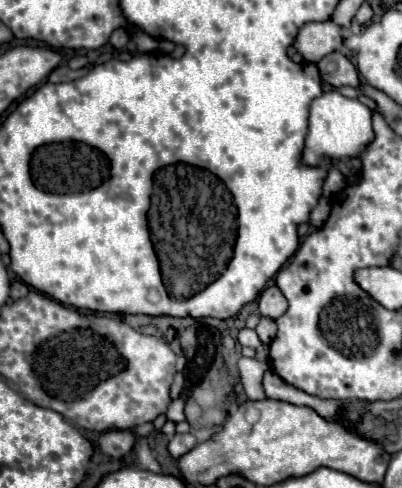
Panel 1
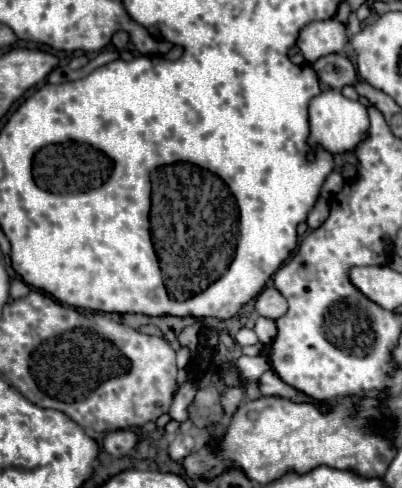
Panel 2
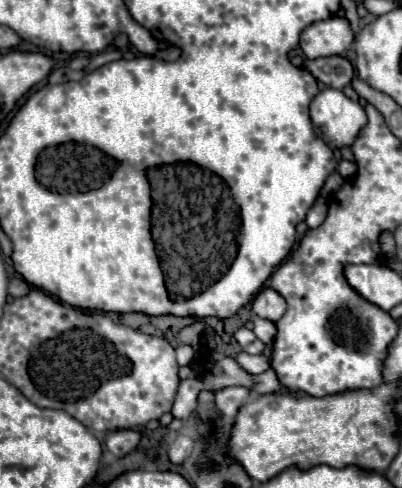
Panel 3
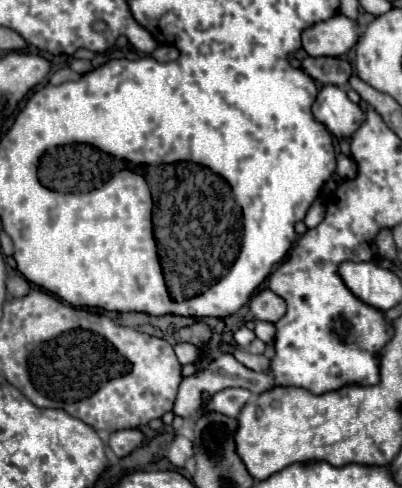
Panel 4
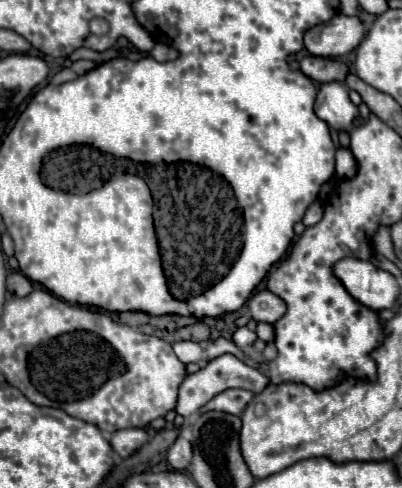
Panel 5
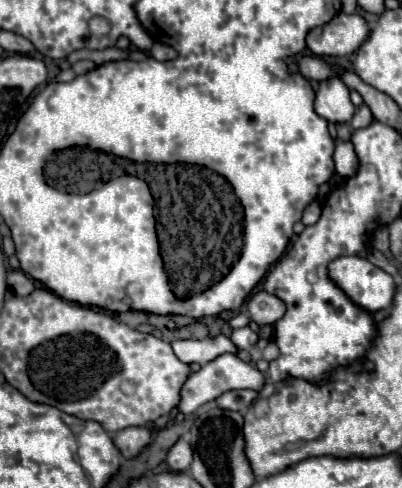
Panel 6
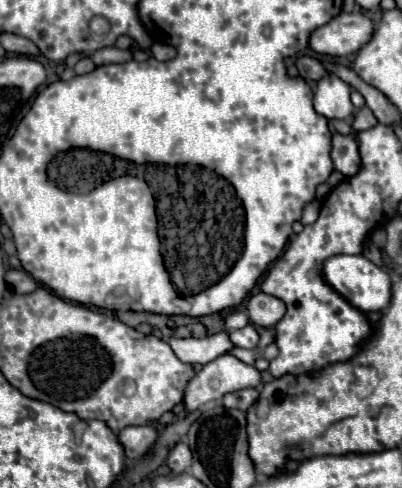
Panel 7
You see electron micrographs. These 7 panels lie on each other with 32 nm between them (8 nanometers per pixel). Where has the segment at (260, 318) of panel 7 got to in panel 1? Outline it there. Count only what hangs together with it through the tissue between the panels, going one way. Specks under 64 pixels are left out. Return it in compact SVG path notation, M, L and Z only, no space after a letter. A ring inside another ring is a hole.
M268 286L260 298L258 298L258 312L260 316L266 316L266 318L280 318L288 308L288 302L284 298L284 294L276 288L276 286Z

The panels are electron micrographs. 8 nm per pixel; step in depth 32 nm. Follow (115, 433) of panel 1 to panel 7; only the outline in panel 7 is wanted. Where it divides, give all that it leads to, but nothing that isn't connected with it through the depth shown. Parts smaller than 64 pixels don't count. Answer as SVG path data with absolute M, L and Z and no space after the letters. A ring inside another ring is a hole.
M152 424L128 426L118 432L118 438L124 444L126 456L130 460L140 460L142 456L146 456L152 450L154 442L158 440L158 430Z

